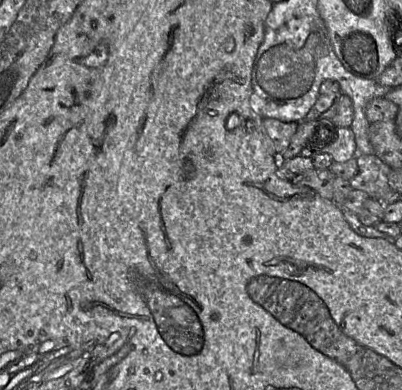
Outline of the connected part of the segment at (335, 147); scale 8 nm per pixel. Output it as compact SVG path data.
M319 125L316 127L315 135L315 140L301 150L300 156L310 157L314 154L327 153L334 162L345 162L356 157L355 135L350 127L332 129L326 125Z

